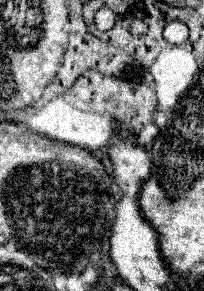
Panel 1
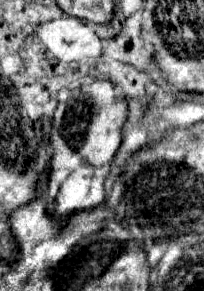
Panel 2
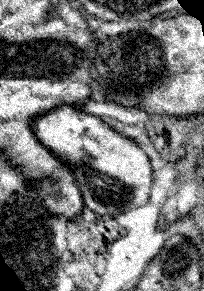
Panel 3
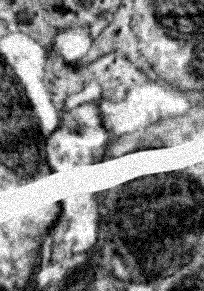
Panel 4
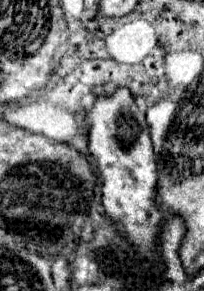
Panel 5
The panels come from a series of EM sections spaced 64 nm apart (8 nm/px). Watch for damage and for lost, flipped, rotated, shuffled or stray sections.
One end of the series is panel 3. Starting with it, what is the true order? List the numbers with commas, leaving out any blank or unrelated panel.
3, 2, 5, 4, 1

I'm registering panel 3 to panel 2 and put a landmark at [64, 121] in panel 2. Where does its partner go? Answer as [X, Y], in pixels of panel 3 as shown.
[85, 186]

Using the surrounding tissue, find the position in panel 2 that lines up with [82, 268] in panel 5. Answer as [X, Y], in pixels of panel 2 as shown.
[121, 268]

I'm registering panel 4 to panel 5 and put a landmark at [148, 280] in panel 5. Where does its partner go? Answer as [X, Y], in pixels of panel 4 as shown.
[56, 289]

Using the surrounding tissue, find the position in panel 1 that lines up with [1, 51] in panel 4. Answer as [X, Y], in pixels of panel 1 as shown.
[199, 67]

